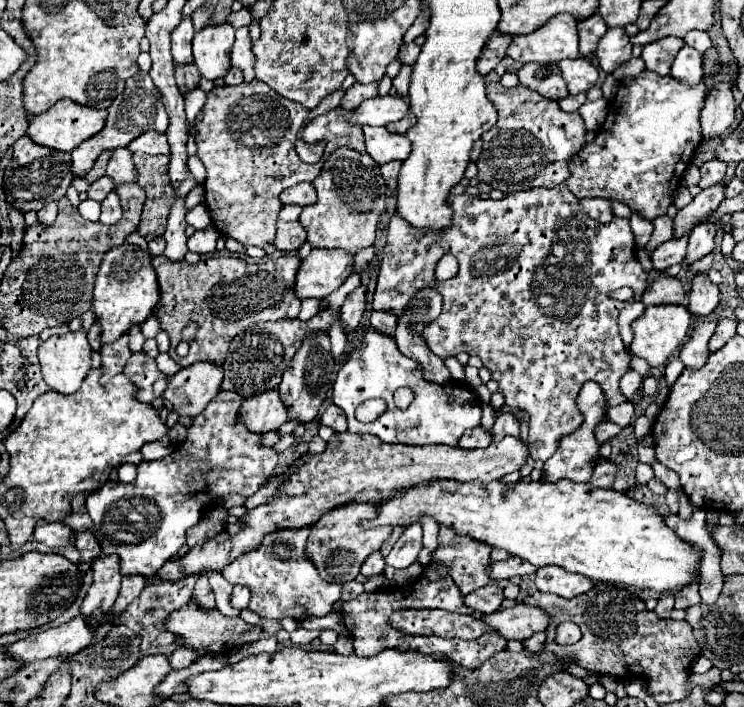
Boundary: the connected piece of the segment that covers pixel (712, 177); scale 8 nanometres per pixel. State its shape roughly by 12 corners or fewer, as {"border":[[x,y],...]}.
{"border":[[721,160],[701,164],[699,188],[723,182],[727,164]]}

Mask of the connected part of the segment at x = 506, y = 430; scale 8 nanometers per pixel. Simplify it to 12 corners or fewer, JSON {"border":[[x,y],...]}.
{"border":[[513,414],[497,416],[491,434],[493,442],[505,436],[519,438],[519,424]]}

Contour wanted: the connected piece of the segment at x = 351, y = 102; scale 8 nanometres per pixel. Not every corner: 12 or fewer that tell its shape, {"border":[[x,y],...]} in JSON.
{"border":[[353,84],[339,106],[355,110],[377,96],[377,84]]}

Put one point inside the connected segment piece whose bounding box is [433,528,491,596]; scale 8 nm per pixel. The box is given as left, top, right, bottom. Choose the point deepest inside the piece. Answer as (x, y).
(467, 562)

